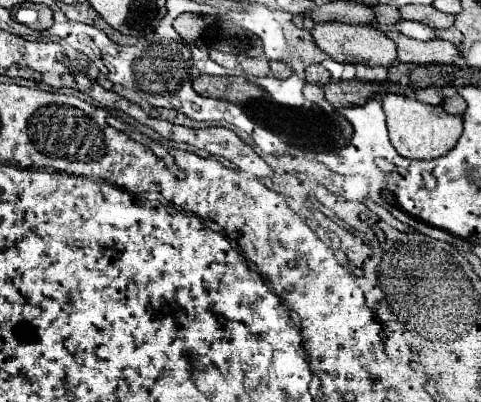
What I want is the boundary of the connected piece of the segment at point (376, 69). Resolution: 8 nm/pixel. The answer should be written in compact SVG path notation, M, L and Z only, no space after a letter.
M358 64L356 66L356 78L366 80L366 82L384 82L384 80L388 80L388 72L384 66Z

